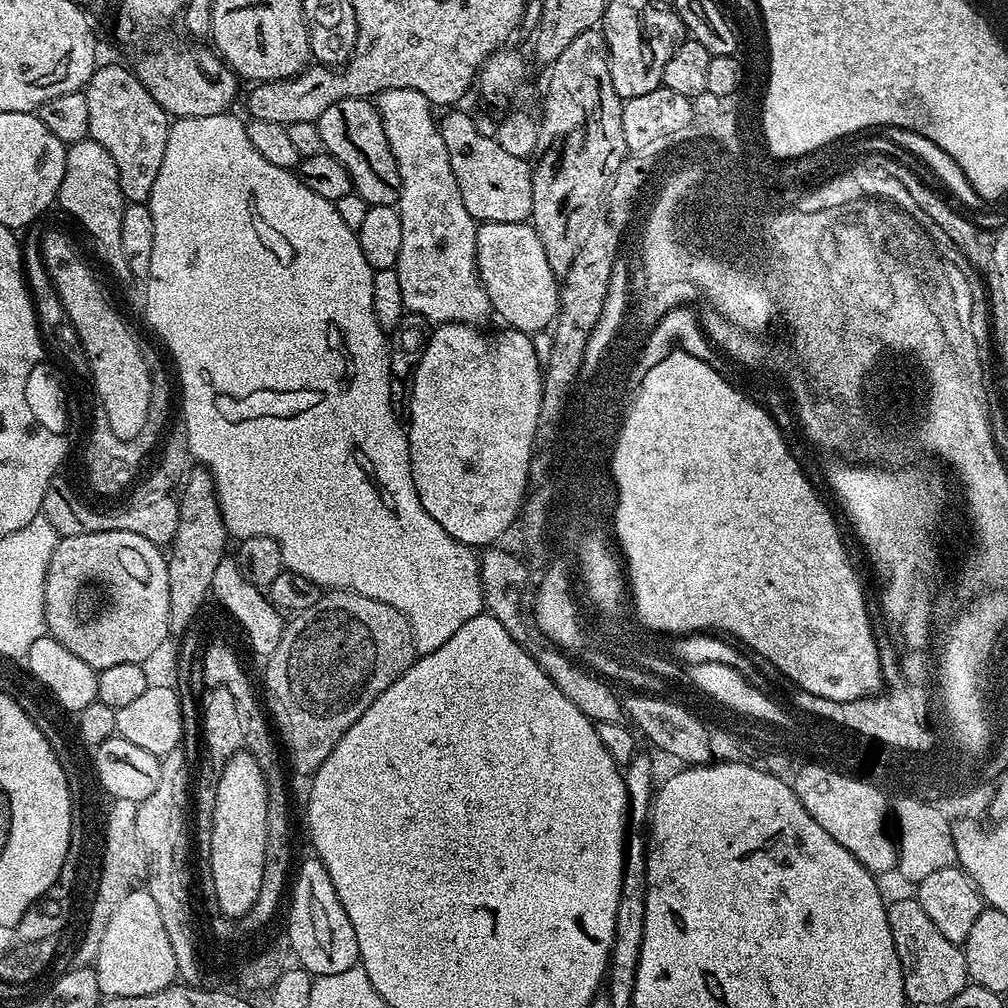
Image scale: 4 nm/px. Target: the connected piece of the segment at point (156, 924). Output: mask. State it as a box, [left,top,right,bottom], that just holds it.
[94,890,177,998]

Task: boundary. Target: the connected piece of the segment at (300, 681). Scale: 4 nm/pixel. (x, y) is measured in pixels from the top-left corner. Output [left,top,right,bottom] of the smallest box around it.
[263,590,417,778]

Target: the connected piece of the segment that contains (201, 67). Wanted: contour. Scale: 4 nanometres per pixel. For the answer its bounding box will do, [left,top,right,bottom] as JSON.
[134,47,238,117]

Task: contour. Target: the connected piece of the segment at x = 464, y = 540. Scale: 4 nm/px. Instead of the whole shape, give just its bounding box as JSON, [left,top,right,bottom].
[406,324,543,546]

